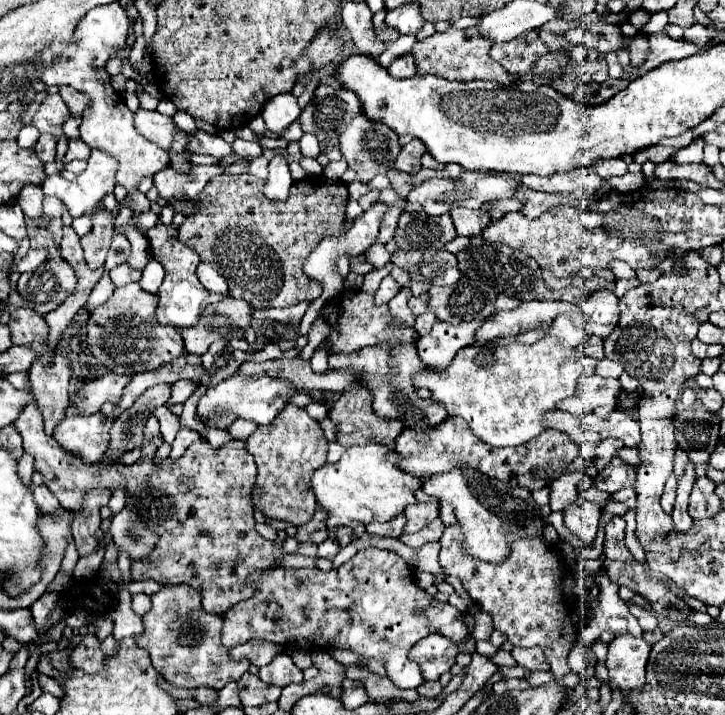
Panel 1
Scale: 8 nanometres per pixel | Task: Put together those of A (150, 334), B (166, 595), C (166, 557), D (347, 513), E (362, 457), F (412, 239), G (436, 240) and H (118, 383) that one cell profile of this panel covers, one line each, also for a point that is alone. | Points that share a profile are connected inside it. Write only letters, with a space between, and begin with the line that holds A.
A
B
C
D E
F G
H

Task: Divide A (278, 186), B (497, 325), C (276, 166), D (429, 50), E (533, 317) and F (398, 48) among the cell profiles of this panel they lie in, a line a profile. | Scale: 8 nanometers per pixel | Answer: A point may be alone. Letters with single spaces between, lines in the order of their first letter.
A C
B E
D
F

